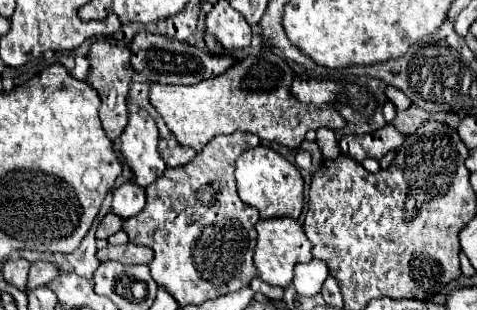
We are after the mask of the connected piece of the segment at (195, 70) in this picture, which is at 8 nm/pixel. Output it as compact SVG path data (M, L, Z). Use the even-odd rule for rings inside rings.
M139 31L133 37L129 51L131 51L131 65L137 73L145 75L151 83L165 83L165 85L195 85L203 79L221 75L237 61L233 55L211 55L189 43L149 31Z

